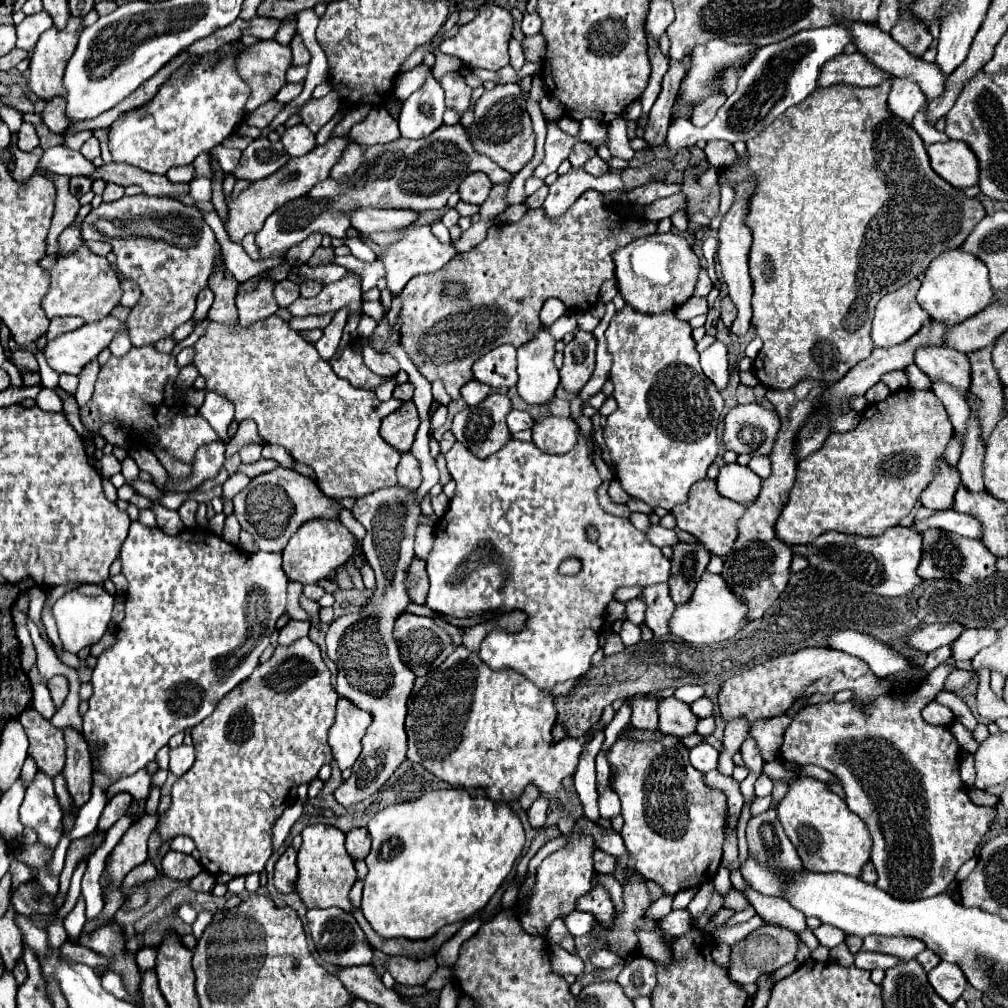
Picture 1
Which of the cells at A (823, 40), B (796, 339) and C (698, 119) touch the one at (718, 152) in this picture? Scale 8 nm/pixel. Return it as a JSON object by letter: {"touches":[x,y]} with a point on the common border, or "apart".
{"A":{"touches":[721,140]},"B":{"touches":[729,165]},"C":"apart"}

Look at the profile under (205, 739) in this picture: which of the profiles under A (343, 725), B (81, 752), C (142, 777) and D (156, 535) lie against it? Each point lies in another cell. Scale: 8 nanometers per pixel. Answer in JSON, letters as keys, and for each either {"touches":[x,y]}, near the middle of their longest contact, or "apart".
{"A":{"touches":[330,728]},"B":"apart","C":"apart","D":{"touches":[224,696]}}

